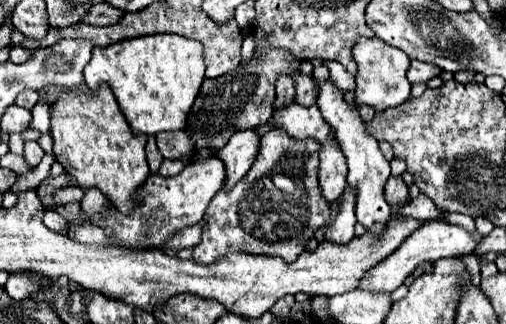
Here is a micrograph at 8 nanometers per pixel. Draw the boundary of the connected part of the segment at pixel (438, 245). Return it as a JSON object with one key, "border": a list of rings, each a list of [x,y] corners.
{"border":[[[440,219],[426,221],[410,237],[406,237],[402,241],[402,245],[392,255],[388,255],[384,261],[380,261],[376,267],[372,267],[368,271],[368,275],[360,281],[358,289],[360,291],[370,291],[370,293],[392,293],[394,289],[398,289],[404,283],[404,279],[408,275],[414,273],[414,269],[420,263],[424,263],[424,261],[436,263],[436,261],[448,259],[448,257],[470,255],[470,253],[474,253],[474,249],[476,249],[476,237],[470,231],[466,231],[464,227],[450,225],[450,223],[444,223]]]}

